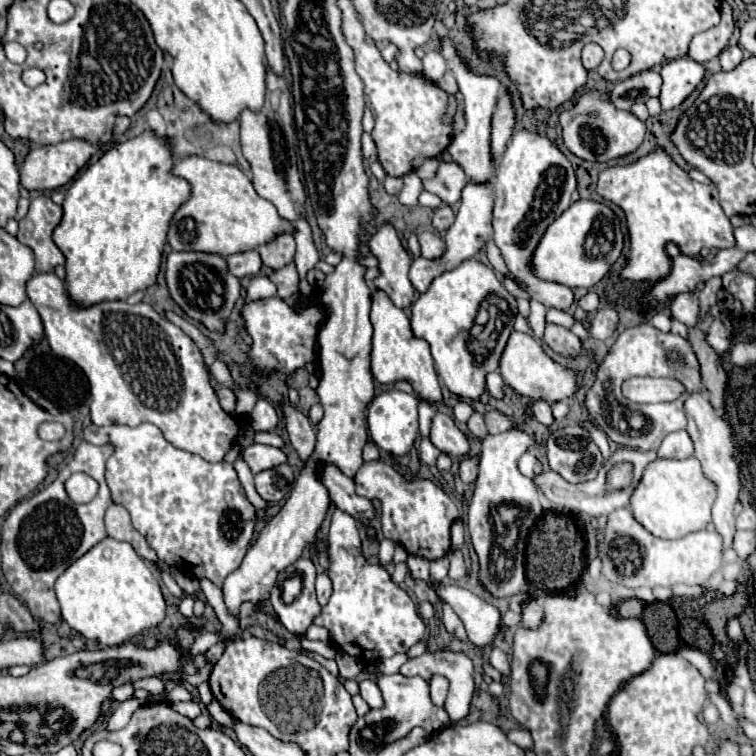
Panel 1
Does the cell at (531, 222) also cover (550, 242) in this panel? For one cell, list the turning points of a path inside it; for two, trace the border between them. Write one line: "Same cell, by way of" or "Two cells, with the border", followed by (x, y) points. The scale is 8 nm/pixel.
Two cells, with the border (571, 203), (544, 230), (544, 234), (541, 235), (536, 249), (532, 252), (529, 267), (540, 280), (555, 282), (576, 291)

